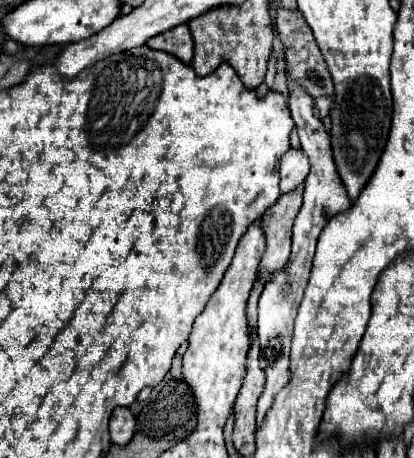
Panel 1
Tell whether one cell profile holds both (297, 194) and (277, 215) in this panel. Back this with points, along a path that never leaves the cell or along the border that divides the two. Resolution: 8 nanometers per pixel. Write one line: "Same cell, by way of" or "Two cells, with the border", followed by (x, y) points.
Same cell, by way of (280, 211)

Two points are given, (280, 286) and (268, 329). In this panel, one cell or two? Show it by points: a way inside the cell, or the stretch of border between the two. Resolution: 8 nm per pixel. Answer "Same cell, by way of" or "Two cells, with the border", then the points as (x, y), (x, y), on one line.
Same cell, by way of (268, 308)

